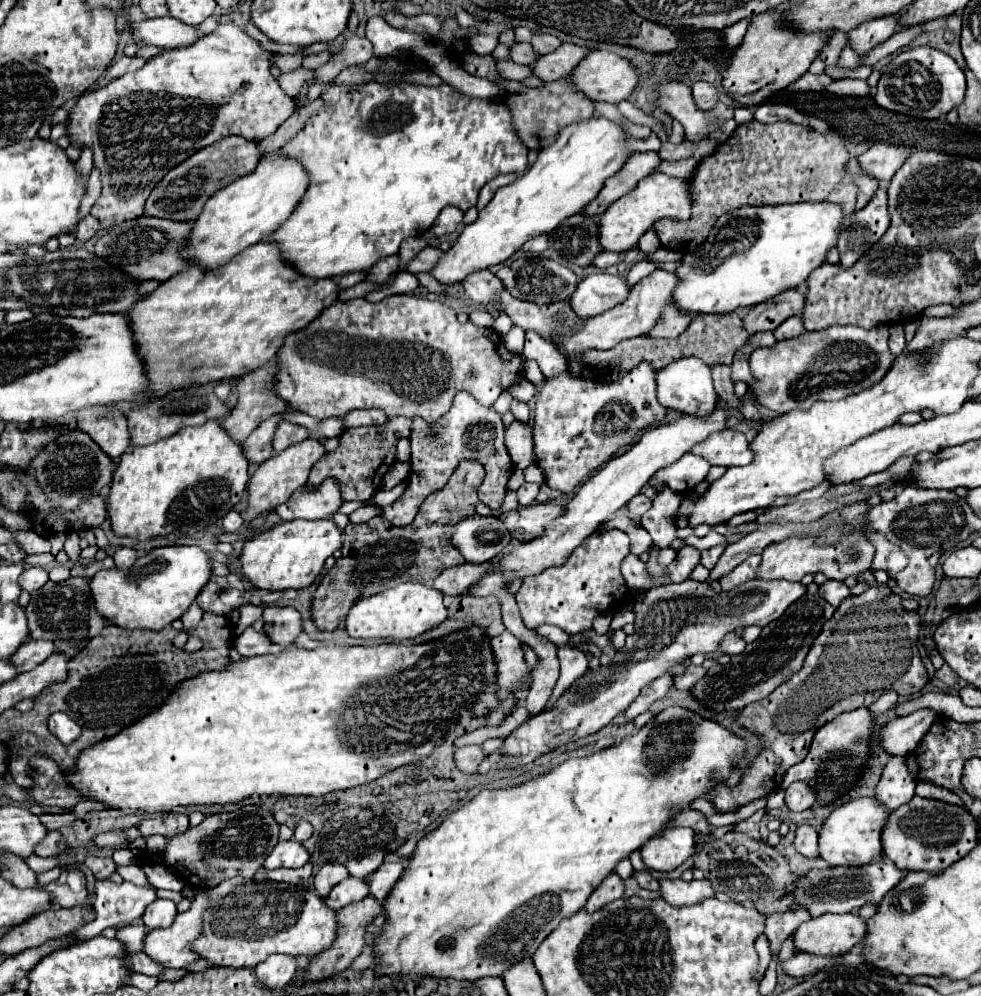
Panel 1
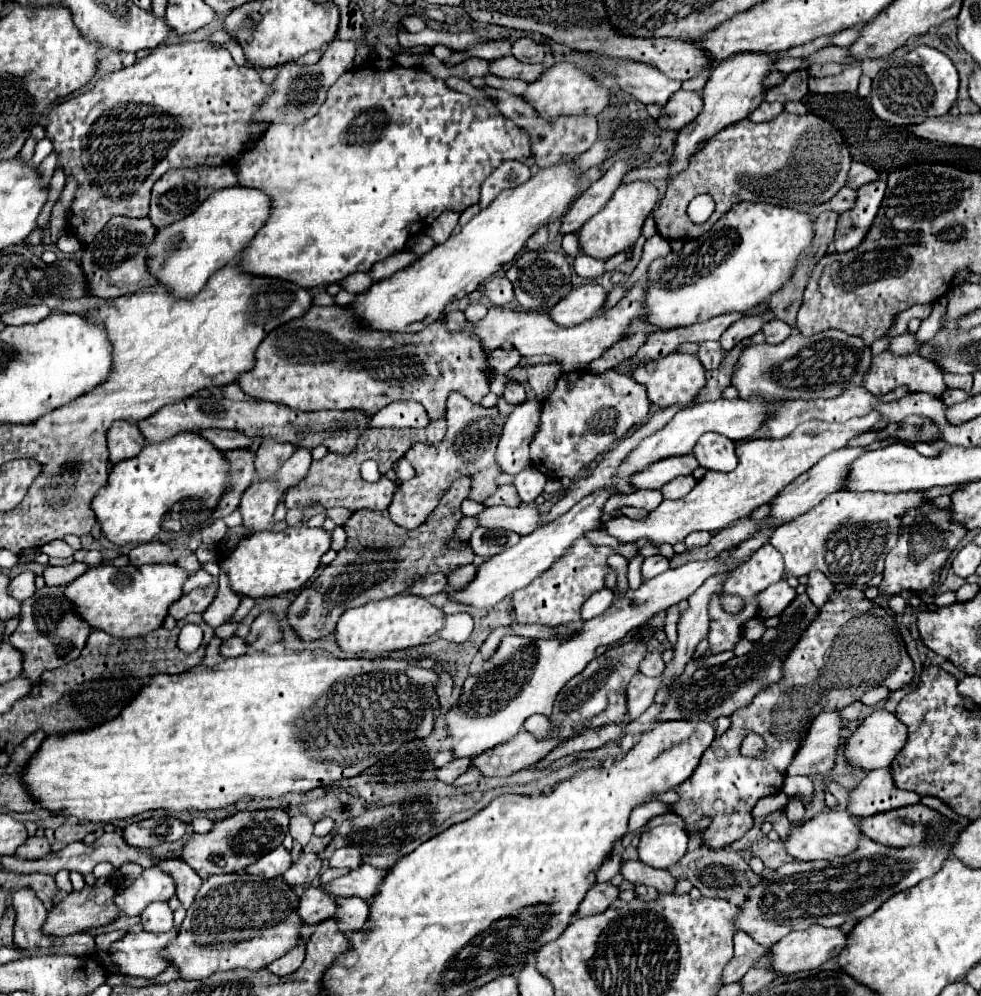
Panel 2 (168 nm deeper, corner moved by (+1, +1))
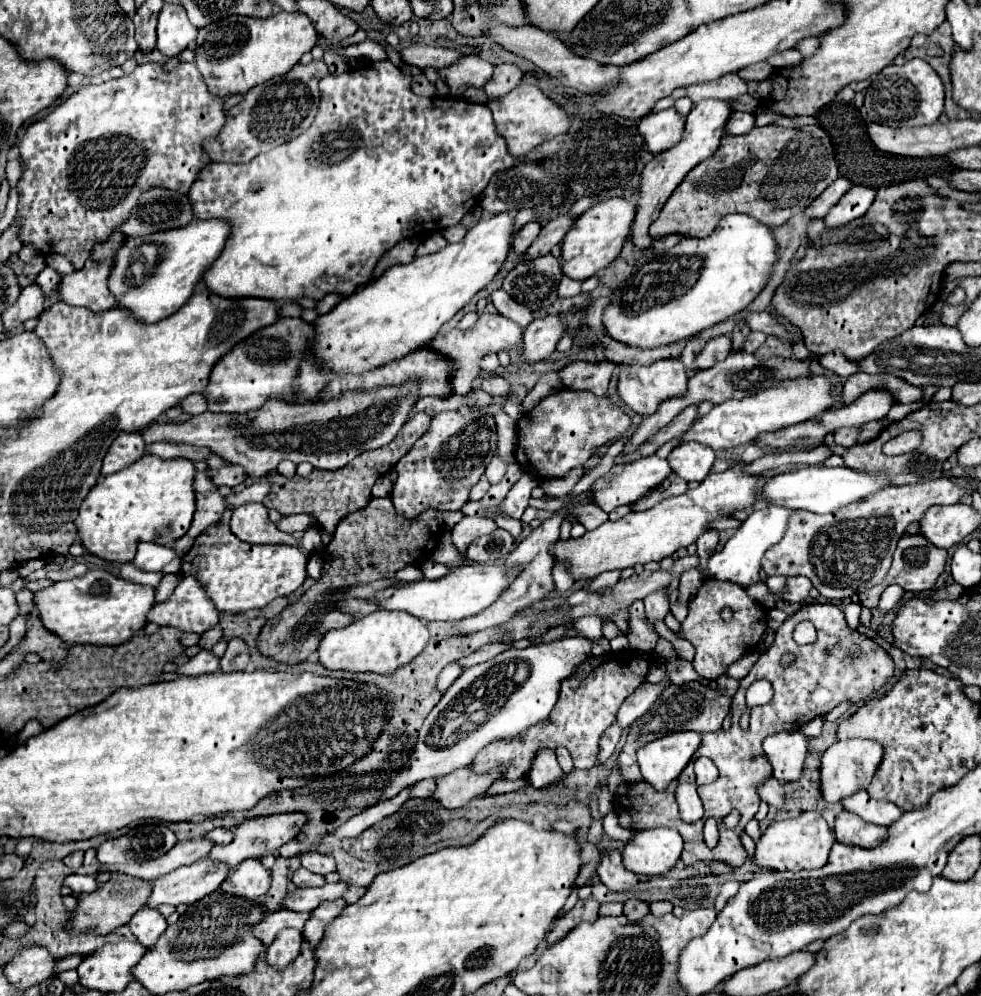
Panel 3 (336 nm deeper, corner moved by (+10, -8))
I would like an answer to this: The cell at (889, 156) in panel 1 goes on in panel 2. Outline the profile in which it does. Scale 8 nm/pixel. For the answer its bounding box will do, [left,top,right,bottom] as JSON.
[846,163,878,189]

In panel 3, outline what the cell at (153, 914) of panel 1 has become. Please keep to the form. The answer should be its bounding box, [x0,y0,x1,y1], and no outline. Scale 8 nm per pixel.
[129,908,167,948]

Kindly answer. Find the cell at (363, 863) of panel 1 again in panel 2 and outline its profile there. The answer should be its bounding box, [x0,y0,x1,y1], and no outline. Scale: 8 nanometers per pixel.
[330,847,360,869]

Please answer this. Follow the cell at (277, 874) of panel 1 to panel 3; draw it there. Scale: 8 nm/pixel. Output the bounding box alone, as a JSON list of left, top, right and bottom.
[291,868,325,888]

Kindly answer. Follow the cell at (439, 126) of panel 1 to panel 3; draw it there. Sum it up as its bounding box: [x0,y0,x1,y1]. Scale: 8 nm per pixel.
[189,60,517,300]

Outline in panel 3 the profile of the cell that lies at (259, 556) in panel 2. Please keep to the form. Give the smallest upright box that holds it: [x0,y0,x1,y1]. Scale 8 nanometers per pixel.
[181,524,309,614]

